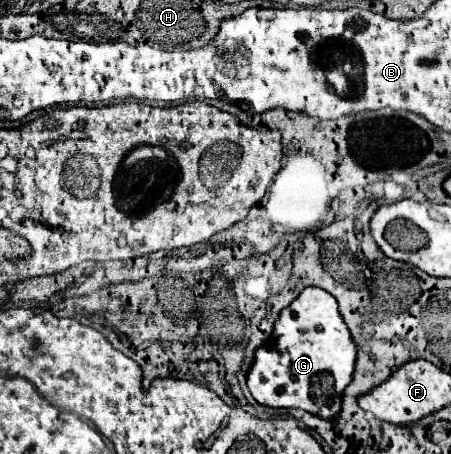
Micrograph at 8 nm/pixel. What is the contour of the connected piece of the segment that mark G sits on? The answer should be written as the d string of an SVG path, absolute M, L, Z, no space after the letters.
M305 287L299 293L299 297L287 309L281 311L271 339L257 349L255 363L247 373L247 385L251 395L265 407L305 409L307 413L333 421L341 411L341 395L353 379L355 359L357 359L357 345L349 333L347 323L339 313L335 297L321 287Z

